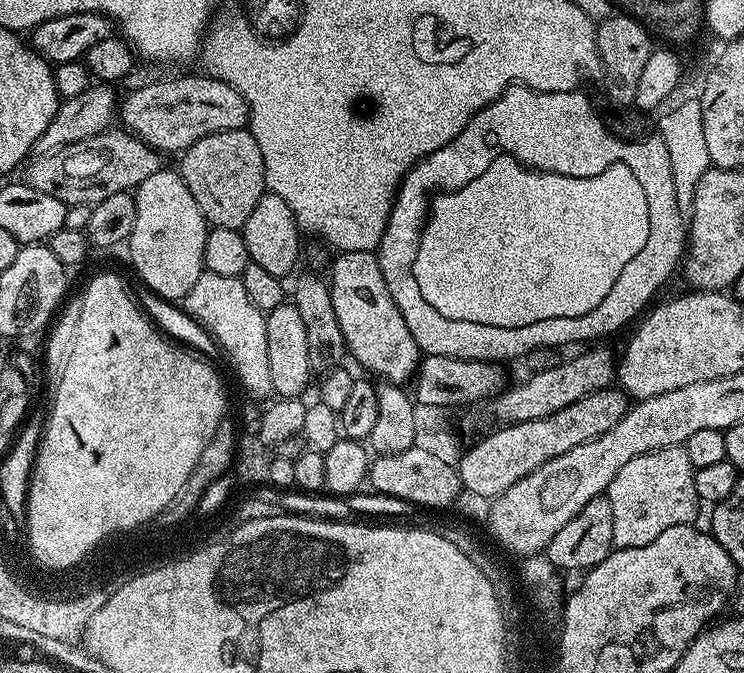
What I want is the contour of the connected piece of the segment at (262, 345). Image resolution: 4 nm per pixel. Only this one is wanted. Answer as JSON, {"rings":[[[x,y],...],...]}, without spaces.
{"rings":[[[204,271],[198,282],[190,286],[190,294],[184,296],[182,307],[213,337],[219,351],[228,355],[241,386],[252,395],[249,397],[273,395],[270,357],[266,351],[266,313],[250,302],[241,277],[226,278],[226,274]]]}

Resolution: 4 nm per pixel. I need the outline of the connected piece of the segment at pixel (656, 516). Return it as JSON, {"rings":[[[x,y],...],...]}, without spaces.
{"rings":[[[672,445],[662,450],[631,459],[610,482],[607,490],[613,511],[615,549],[634,549],[646,546],[672,526],[695,523],[700,503],[694,490],[695,468],[683,445]]]}

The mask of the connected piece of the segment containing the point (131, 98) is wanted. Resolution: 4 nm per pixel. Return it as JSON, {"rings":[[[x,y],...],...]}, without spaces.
{"rings":[[[176,76],[173,80],[156,80],[153,84],[144,84],[136,88],[128,97],[123,97],[118,108],[118,120],[127,131],[137,135],[149,148],[161,153],[176,152],[182,154],[194,142],[206,138],[210,134],[218,134],[226,130],[248,128],[248,103],[234,86],[224,80],[216,80],[213,76]]]}

